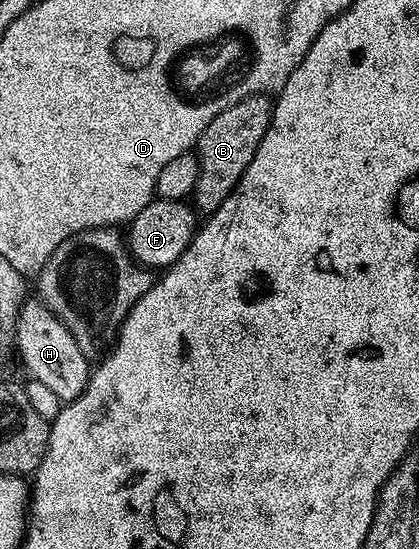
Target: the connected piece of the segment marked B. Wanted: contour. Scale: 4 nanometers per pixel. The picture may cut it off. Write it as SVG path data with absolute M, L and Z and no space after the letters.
M268 94L248 95L237 103L230 103L227 109L213 118L207 129L203 129L195 148L198 173L191 196L198 212L217 211L219 205L227 201L235 185L239 185L239 177L243 177L247 165L251 165L255 149L259 149L259 141L263 141L263 133L267 133L267 125L273 116L273 104L274 100Z

